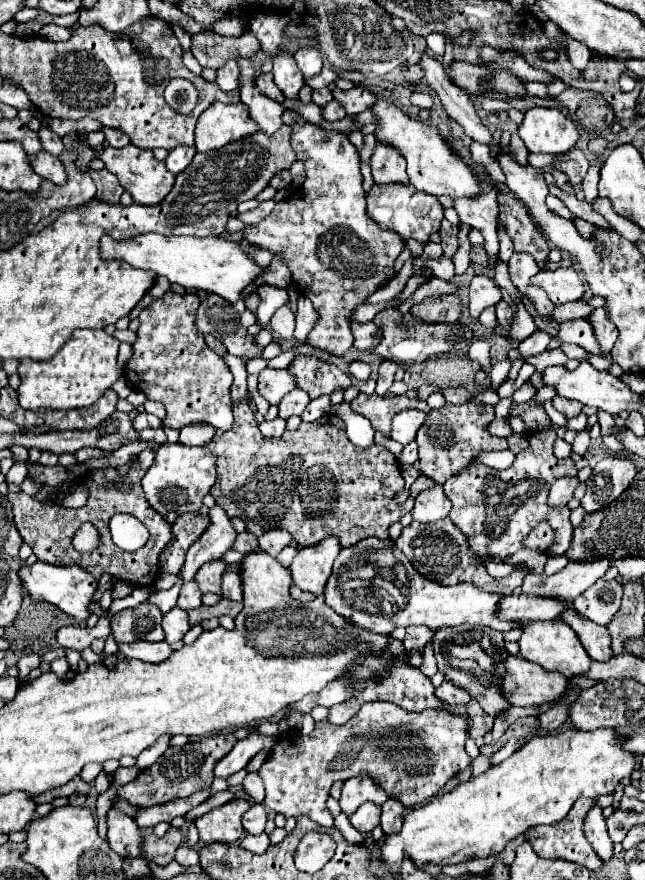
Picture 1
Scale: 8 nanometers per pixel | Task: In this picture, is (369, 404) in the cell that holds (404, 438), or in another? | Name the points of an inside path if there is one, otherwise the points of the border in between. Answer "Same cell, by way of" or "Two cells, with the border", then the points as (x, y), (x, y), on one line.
Two cells, with the border (388, 435), (391, 431), (392, 419), (398, 413), (417, 407), (419, 411), (424, 411), (427, 414)

